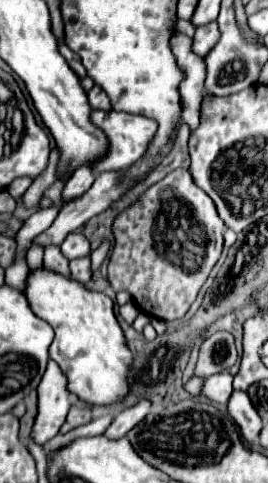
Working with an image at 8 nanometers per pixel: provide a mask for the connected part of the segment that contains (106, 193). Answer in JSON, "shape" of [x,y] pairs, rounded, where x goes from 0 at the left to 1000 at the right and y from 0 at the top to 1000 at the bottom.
{"shape":[[[425,354],[373,358],[366,371],[351,375],[351,383],[313,404],[261,412],[231,424],[201,462],[172,478],[157,478],[119,499],[119,507],[149,507],[149,511],[209,507],[216,511],[261,478],[306,470],[336,449],[403,433],[418,424],[418,416],[448,412],[493,387],[493,379],[455,383],[455,387],[433,383],[433,366],[440,366],[440,358],[425,358]]]}

